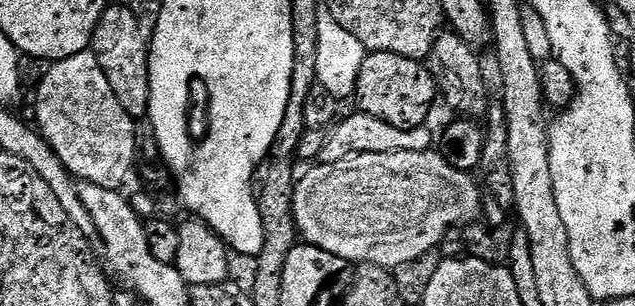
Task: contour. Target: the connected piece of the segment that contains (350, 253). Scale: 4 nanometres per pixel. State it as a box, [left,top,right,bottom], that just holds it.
[293,148,483,271]

